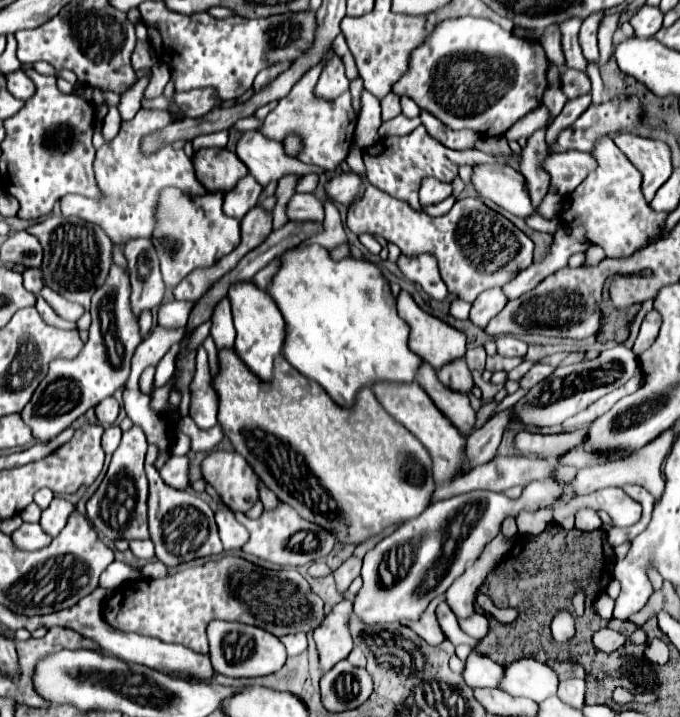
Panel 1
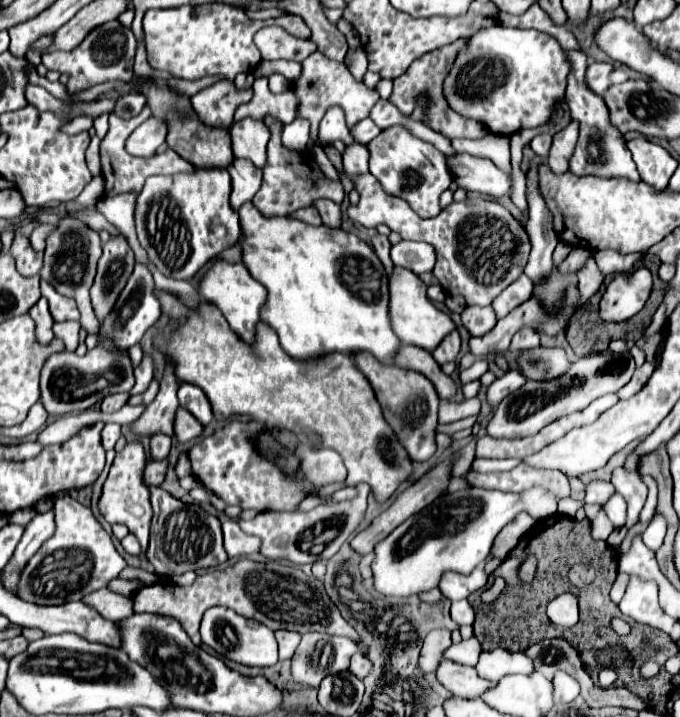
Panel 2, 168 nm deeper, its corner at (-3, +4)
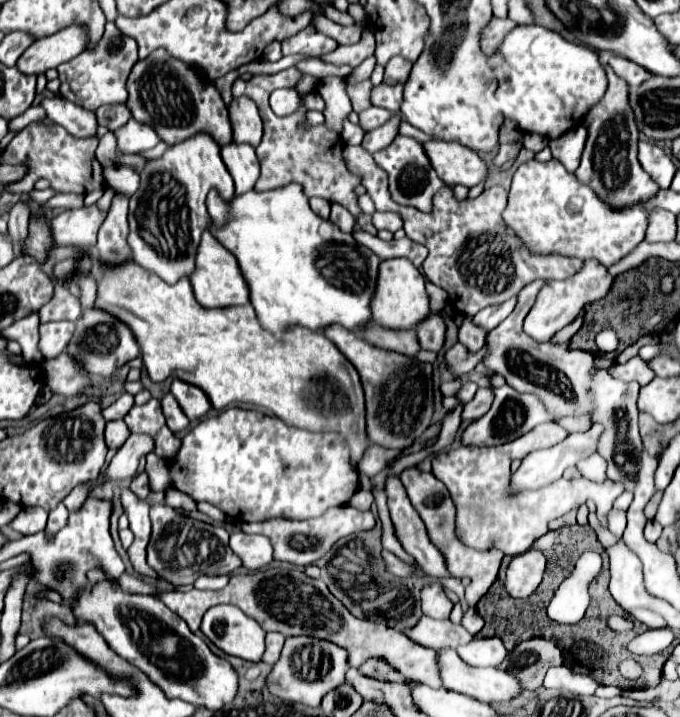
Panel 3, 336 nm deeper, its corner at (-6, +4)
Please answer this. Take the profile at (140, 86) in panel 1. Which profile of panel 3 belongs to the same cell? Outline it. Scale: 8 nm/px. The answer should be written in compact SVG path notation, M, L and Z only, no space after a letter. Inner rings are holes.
M44 97L42 109L52 123L62 125L74 137L96 135L96 113L82 109L80 105L66 101L64 97Z

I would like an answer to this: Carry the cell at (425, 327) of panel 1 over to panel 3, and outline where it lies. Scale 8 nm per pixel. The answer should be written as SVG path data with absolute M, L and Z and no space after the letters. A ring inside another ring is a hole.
M388 259L380 263L380 281L376 287L376 303L372 303L374 309L374 321L384 329L416 329L422 321L426 321L430 311L430 297L426 293L426 279L424 275L404 259Z

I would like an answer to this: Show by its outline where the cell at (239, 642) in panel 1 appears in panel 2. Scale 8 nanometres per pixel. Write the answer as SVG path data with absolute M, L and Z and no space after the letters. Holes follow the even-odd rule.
M211 607L205 611L201 621L201 639L221 657L227 657L231 661L237 661L249 667L269 667L277 663L277 641L273 631L257 623L255 619L237 615L227 607Z

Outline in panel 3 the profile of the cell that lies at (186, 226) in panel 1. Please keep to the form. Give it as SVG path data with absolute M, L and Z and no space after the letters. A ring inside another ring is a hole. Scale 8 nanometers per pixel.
M198 133L198 137L190 137L180 145L168 147L160 159L148 161L144 173L140 173L140 179L140 189L130 197L128 245L132 247L138 265L154 271L158 277L172 285L180 281L180 277L190 277L194 273L194 257L198 253L200 237L212 227L212 217L206 209L208 193L216 189L224 201L230 201L234 197L234 181L220 157L220 147L206 133Z

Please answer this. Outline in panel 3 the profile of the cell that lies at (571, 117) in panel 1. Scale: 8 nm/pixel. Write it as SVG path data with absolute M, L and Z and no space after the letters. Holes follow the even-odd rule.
M576 125L558 139L552 139L548 145L554 159L558 159L568 171L576 171L584 149L584 141L586 141L586 129L584 125Z

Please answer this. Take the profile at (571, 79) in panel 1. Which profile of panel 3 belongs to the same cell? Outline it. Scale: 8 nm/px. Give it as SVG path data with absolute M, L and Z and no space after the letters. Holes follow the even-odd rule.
M610 57L608 65L614 69L614 73L624 79L628 83L628 87L636 87L640 85L640 81L646 81L650 77L650 73L646 69L640 69L640 65L632 63L632 61L624 61L622 57Z

